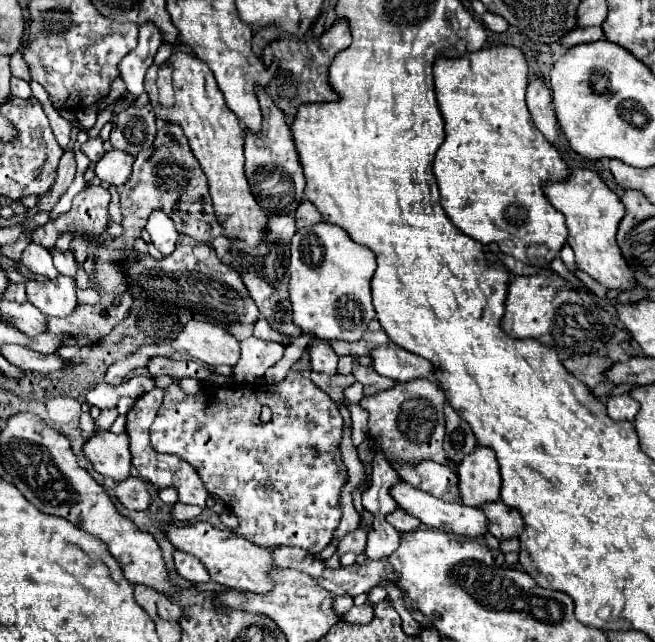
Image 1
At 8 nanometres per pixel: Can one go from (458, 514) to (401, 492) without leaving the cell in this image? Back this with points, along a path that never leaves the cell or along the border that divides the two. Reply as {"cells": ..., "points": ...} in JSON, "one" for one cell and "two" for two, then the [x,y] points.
{"cells":"one","points":[[454,513]]}

